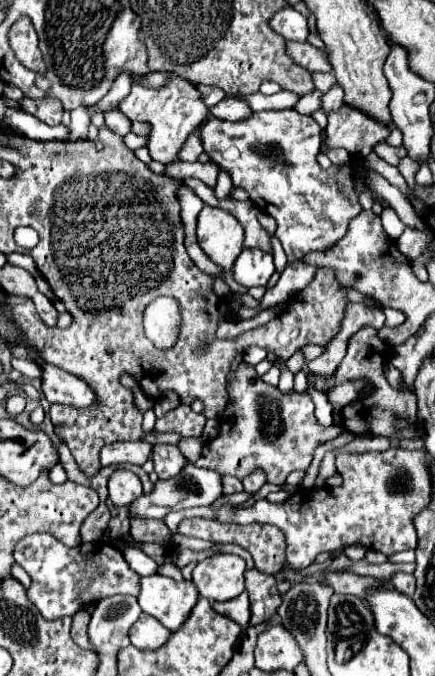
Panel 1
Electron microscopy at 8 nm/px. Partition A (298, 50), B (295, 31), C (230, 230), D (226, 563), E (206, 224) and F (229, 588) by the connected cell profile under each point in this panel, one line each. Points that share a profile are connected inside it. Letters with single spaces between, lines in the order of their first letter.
A
B
C E
D F

